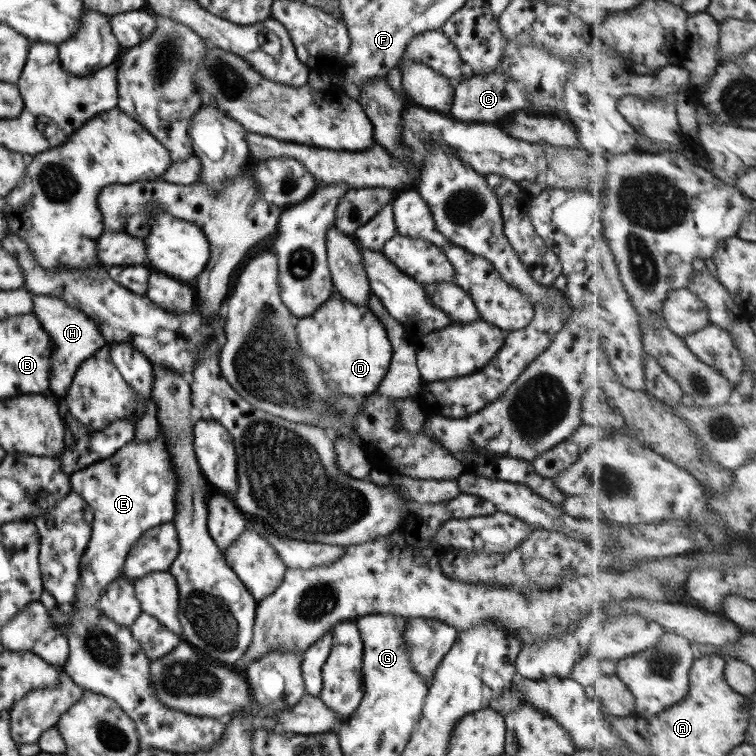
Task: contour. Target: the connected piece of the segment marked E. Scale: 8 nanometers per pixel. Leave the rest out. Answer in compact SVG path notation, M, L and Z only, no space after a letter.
M159 429L156 438L148 442L130 442L112 456L71 474L72 491L84 498L93 510L91 539L80 560L81 584L76 590L74 602L71 603L73 606L98 604L98 599L102 597L102 591L106 586L122 576L128 552L142 533L153 526L166 522L172 523L172 518L176 516L176 492L178 492L178 479L176 479L172 458L165 432Z

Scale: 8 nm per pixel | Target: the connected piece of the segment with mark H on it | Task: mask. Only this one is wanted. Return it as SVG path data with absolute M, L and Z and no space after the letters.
M32 294L31 304L31 314L40 322L51 341L49 392L56 398L64 398L72 385L79 365L107 344L96 323L79 309L69 306L64 300L52 295Z

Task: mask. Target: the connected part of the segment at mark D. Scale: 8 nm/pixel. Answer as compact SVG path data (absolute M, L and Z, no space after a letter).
M334 290L330 298L318 307L311 316L300 318L295 326L295 332L300 351L316 360L316 365L329 387L333 388L333 392L338 391L350 396L350 398L368 396L377 390L380 382L388 373L392 360L392 348L384 325L369 310L369 307L358 307L347 302L338 290Z

